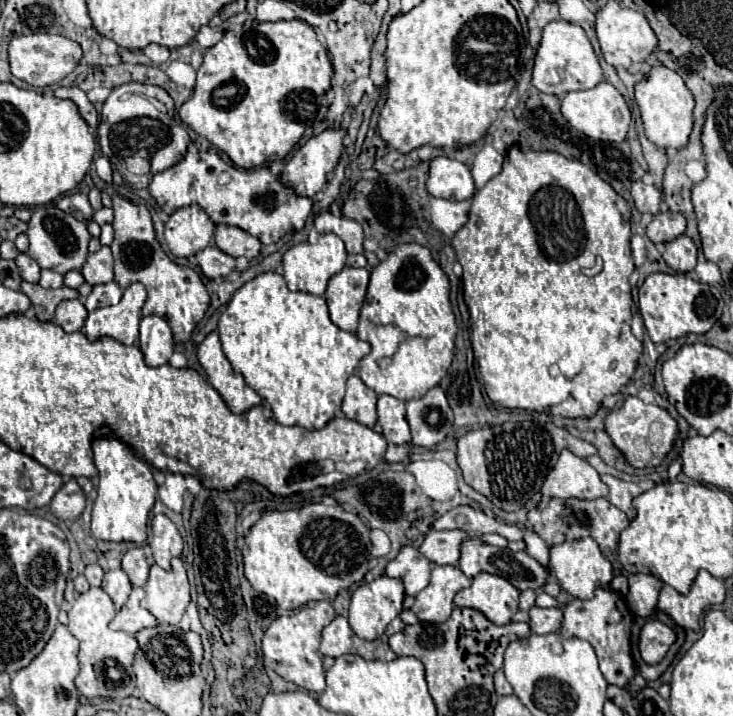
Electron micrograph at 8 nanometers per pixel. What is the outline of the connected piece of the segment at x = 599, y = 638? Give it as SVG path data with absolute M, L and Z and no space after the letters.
M597 588L593 600L579 600L575 598L563 608L563 622L561 622L561 636L565 638L583 638L587 640L599 658L601 674L609 684L615 686L627 686L635 676L635 666L631 658L631 626L633 626L633 614L629 612L625 600L613 592Z

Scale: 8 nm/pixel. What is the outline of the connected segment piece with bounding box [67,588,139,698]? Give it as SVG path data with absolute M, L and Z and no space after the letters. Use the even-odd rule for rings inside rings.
M89 588L89 592L81 594L71 610L69 610L69 632L79 640L81 648L79 648L79 674L75 678L75 686L77 690L85 696L85 698L125 698L125 696L131 696L133 690L135 690L135 684L133 684L133 674L131 674L131 664L133 664L133 656L135 656L135 650L137 650L137 640L131 636L131 634L125 634L125 632L115 632L109 628L109 622L113 620L115 616L115 606L111 602L111 598L101 590L101 588ZM107 658L113 658L117 660L119 666L125 668L125 674L129 678L125 678L121 684L117 686L109 686L101 674L97 672L101 666L103 666L103 660Z

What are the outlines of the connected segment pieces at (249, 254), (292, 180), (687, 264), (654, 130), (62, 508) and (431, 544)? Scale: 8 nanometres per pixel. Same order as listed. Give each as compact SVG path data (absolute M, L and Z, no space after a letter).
M217 226L215 228L215 244L219 250L223 250L225 254L237 258L237 256L245 256L245 258L255 258L261 250L261 242L247 234L241 228L235 226Z
M329 128L329 130L321 132L319 136L309 138L309 140L293 154L293 158L285 164L283 172L279 174L281 184L285 184L285 186L287 186L289 190L293 190L297 196L307 196L307 198L311 198L311 196L315 196L319 190L323 190L327 172L331 172L331 170L337 166L339 158L341 158L341 152L343 152L343 142L341 142L341 140L343 140L343 136L345 136L343 130L339 130L339 128Z
M679 236L673 242L665 244L663 258L675 272L693 272L693 268L697 266L697 246L691 238Z
M655 66L651 68L645 78L635 86L635 100L641 110L641 120L645 126L645 136L661 150L681 150L689 144L689 134L693 130L693 108L695 100L689 88L685 86L683 78L665 68Z
M71 478L65 482L51 500L51 512L59 520L77 520L85 508L85 494L81 486Z
M429 530L425 534L419 552L435 562L435 564L457 564L459 560L459 544L467 534L463 530Z

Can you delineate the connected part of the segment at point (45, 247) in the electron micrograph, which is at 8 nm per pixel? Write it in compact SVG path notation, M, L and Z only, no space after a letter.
M47 204L47 206L39 206L33 212L29 220L29 228L27 228L27 238L29 238L27 254L35 258L41 268L69 272L69 270L79 270L83 266L87 258L87 244L91 236L87 232L85 222L79 222L71 214L65 214L53 204Z

